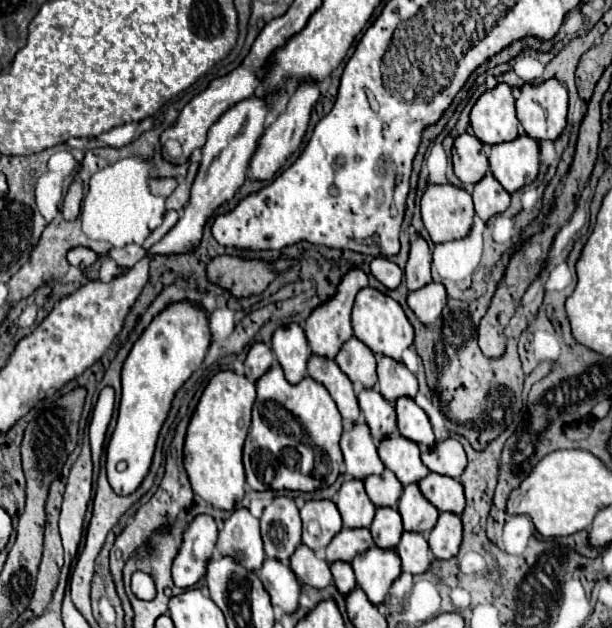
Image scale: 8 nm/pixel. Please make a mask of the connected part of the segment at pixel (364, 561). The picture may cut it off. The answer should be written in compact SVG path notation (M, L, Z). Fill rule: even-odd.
M377 545L353 557L351 567L357 577L357 585L367 593L369 601L379 605L385 601L393 579L401 573L401 557L395 549L381 549Z

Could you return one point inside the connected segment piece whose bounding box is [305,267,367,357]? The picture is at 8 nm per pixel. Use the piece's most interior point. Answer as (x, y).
(329, 326)

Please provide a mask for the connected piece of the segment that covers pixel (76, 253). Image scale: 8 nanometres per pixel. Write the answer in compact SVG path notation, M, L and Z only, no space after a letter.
M83 245L73 247L73 249L67 253L69 265L73 265L73 267L77 267L77 269L87 269L89 265L95 265L99 259L101 259L99 253L95 253L95 251L89 249L89 247L83 247Z

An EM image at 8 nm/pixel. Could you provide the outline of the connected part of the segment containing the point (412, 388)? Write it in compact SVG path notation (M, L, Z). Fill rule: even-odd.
M381 357L377 361L377 375L379 375L379 391L385 399L395 401L403 395L415 397L417 393L417 377L407 369L403 361Z

